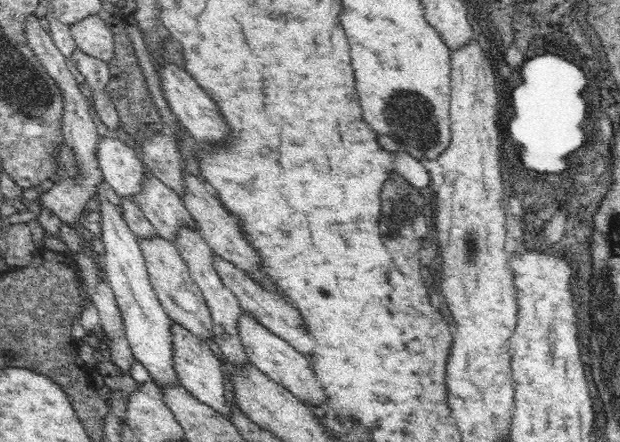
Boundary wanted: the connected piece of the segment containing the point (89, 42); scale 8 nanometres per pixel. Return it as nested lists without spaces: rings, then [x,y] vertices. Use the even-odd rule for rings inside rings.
[[[98,16],[84,18],[69,27],[76,46],[84,54],[109,62],[114,54],[114,38],[106,22]]]

